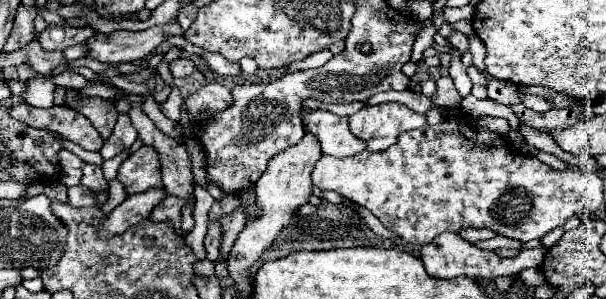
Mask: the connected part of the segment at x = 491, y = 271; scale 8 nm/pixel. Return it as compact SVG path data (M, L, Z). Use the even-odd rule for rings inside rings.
M442 232L440 236L436 236L430 244L422 246L422 262L424 262L424 268L430 276L434 278L456 278L456 276L470 276L472 280L492 280L492 278L498 278L498 276L508 276L508 274L518 274L526 268L532 268L532 266L540 266L542 260L544 260L544 254L546 250L540 246L540 248L534 248L534 250L520 250L520 254L516 258L500 258L496 256L494 252L488 252L488 250L480 250L476 248L474 244L466 242L460 234L454 234L454 232Z

